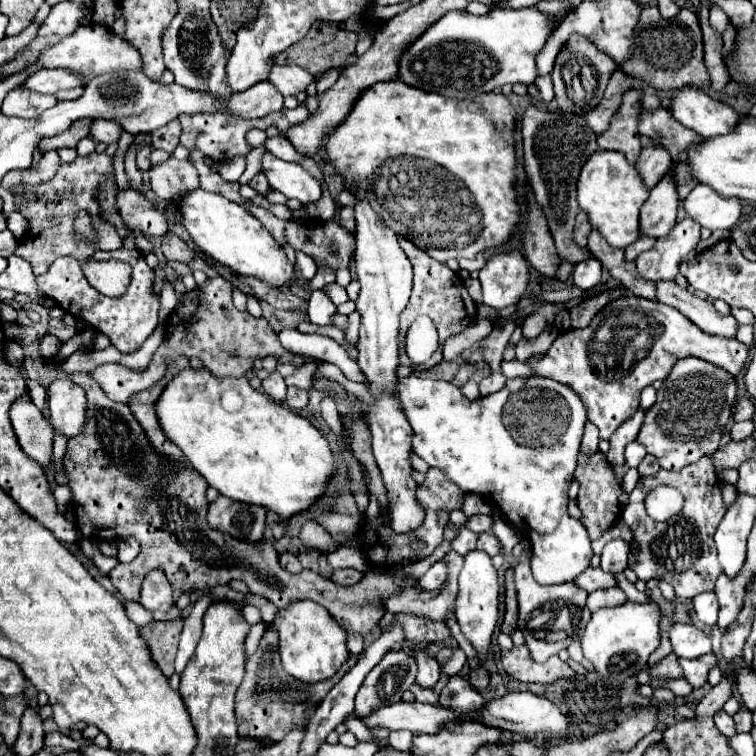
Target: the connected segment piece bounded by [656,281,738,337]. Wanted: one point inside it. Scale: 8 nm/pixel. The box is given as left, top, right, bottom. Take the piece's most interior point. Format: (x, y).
(701, 312)

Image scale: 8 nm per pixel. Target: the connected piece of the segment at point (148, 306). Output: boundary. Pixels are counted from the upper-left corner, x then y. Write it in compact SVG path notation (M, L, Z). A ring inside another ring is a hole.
M96 249L92 259L122 259L126 263L132 265L132 283L126 291L126 295L114 299L114 297L106 297L102 293L98 293L94 287L90 287L90 283L86 281L84 273L82 273L82 265L66 255L60 257L52 263L52 267L48 269L48 273L38 275L36 283L42 291L42 295L46 295L48 299L56 301L66 313L74 315L74 317L82 317L86 323L90 323L96 331L104 333L112 345L122 351L122 353L132 353L136 351L156 329L158 325L158 299L150 293L152 285L154 285L154 269L150 269L144 261L144 255L138 249L116 249L116 251L100 251Z

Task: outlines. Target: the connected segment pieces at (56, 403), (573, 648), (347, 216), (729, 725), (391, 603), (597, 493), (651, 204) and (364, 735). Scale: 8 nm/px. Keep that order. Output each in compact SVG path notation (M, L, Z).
M68 377L56 379L48 387L48 409L54 431L68 439L80 435L86 425L86 393Z
M577 639L574 640L571 643L571 645L568 647L567 651L569 653L570 658L572 658L573 660L579 662L588 671L595 672L595 669L594 669L593 665L591 664L591 662L588 661L584 657L579 640L577 640Z
M340 207L340 223L346 227L346 231L354 233L356 223L354 223L354 209L352 207Z
M722 709L714 715L714 723L716 723L718 731L720 731L722 735L726 735L726 737L732 737L732 735L736 733L736 729L734 729L734 719L732 719L726 711L722 711Z
M448 551L444 557L448 563L448 579L440 589L434 591L418 591L410 588L390 597L384 607L390 613L410 613L418 617L426 617L432 621L448 621L448 613L454 611L454 599L458 593L458 573L462 569L464 557Z
M602 451L594 455L578 455L578 467L574 471L574 481L578 481L578 507L582 511L582 523L590 533L590 539L598 539L618 517L620 517L620 503L618 497L622 493L614 469L606 463L606 455Z
M672 169L658 181L658 185L650 191L648 201L640 211L640 225L642 235L648 237L662 237L676 225L676 211L678 211L678 189L672 177Z
M350 715L344 723L346 723L346 727L348 727L348 729L358 737L358 739L362 739L362 741L364 741L364 739L366 739L366 741L372 741L372 739L374 739L374 737L372 737L372 733L364 727L364 723L362 723L362 721L358 721L354 715Z

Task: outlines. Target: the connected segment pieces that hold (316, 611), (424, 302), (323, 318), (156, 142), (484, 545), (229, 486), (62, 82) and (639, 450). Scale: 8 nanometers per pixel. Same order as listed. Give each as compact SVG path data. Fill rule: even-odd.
M314 601L290 603L290 607L278 611L274 625L280 633L280 657L284 671L304 683L330 679L350 655L346 649L346 633L330 617L330 613L324 607L318 607Z
M398 235L398 243L402 247L402 251L406 253L406 257L410 259L412 263L412 271L414 271L414 279L412 279L412 297L410 297L410 303L406 305L406 309L402 311L400 315L400 361L402 365L410 365L414 371L426 371L426 369L432 369L434 365L438 365L442 361L442 347L444 347L444 341L452 335L458 335L462 333L470 323L476 321L476 315L478 315L478 309L476 309L476 303L472 301L472 297L468 295L466 287L464 287L464 281L460 275L456 275L446 263L438 263L436 259L432 259L430 255L426 255L426 251L422 251L420 247L416 247L414 243L410 243L406 237ZM418 315L428 315L430 319L434 319L436 327L438 327L438 333L440 333L440 347L438 351L432 355L430 361L422 363L422 365L414 365L406 351L404 351L404 337L406 337L406 331L410 329L410 325L414 323L414 319Z
M316 289L312 291L310 303L308 303L308 317L314 325L330 325L336 315L336 305L326 297L324 291Z
M174 119L168 125L152 131L150 135L152 135L152 147L154 149L162 149L162 151L166 151L166 153L172 155L174 149L176 149L176 145L178 145L180 123L178 123L178 119Z
M480 533L478 549L480 549L480 551L486 551L490 557L502 553L502 545L500 545L500 541L498 541L492 533Z
M184 369L164 389L156 403L156 413L166 437L184 451L192 467L208 481L208 485L234 501L270 509L280 521L314 507L338 469L326 437L300 413L284 409L262 391L252 389L246 377L220 379L208 369Z
M40 69L32 77L28 77L22 83L26 89L36 91L36 93L56 93L56 91L66 91L84 85L80 75L74 75L72 71L62 71L62 69Z
M638 441L630 443L630 445L626 447L626 465L628 465L628 467L638 467L640 461L644 459L644 455L646 455L646 447L644 447L644 445L640 445Z

